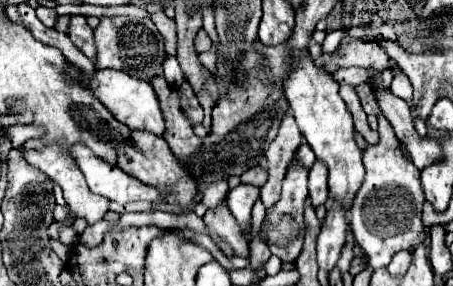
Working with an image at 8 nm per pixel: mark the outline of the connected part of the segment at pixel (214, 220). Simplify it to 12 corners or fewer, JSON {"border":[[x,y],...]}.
{"border":[[226,200],[206,212],[210,232],[216,232],[248,258],[248,244],[234,222]]}

